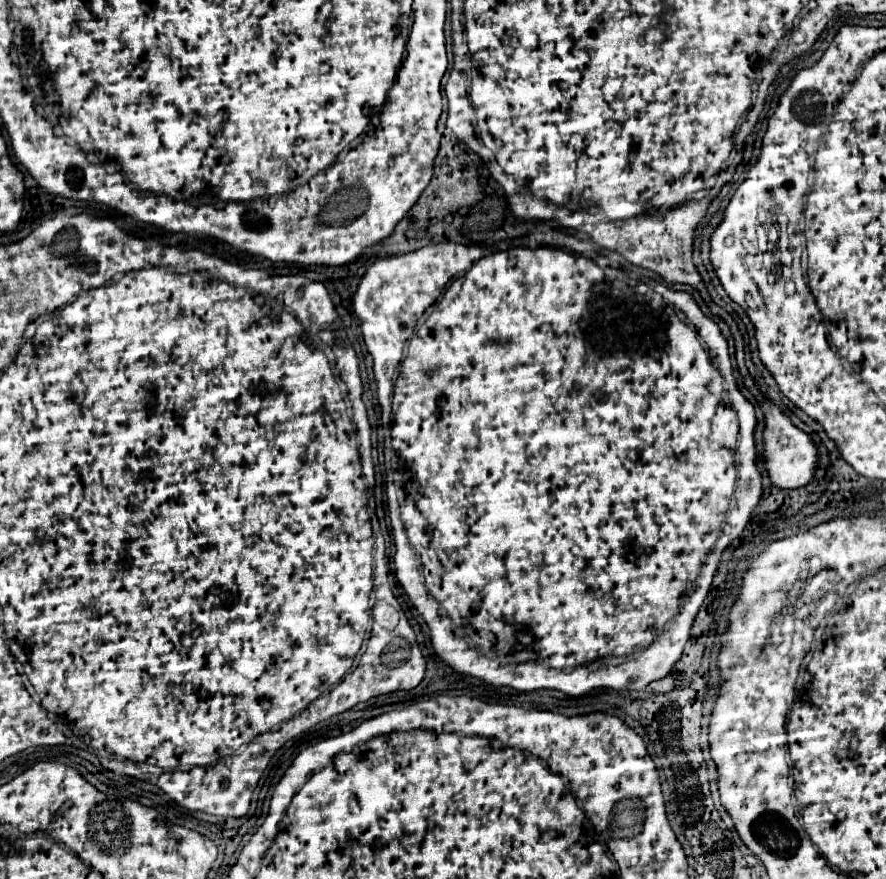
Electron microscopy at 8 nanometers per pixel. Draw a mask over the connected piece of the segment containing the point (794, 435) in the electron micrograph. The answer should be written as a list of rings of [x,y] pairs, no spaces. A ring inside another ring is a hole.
[[[763,407],[765,429],[763,429],[763,459],[769,479],[779,489],[797,489],[807,485],[815,475],[817,447],[809,435],[797,429],[781,411],[773,411],[775,407]]]

